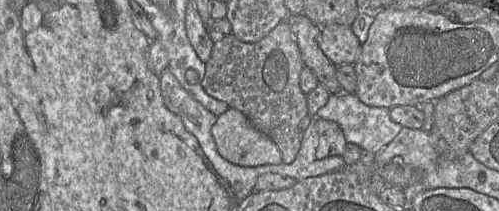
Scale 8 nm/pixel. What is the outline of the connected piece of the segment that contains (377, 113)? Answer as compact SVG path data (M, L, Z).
M342 92L340 94L331 94L326 105L320 108L314 117L336 122L341 127L348 143L357 144L362 149L376 154L388 145L403 128L402 125L391 119L389 110L390 108L368 106L356 94Z

